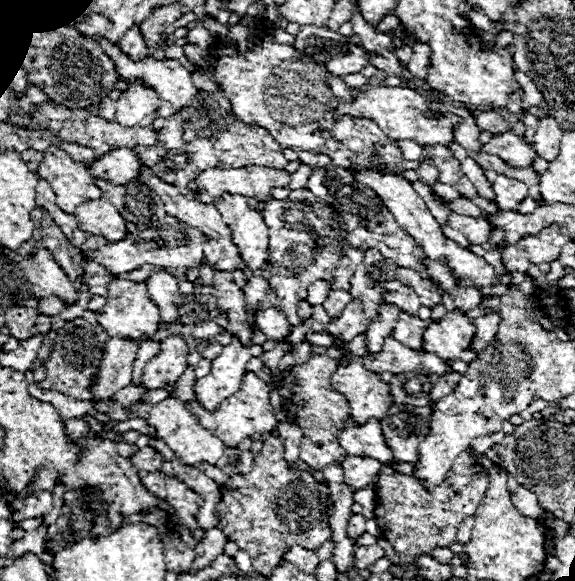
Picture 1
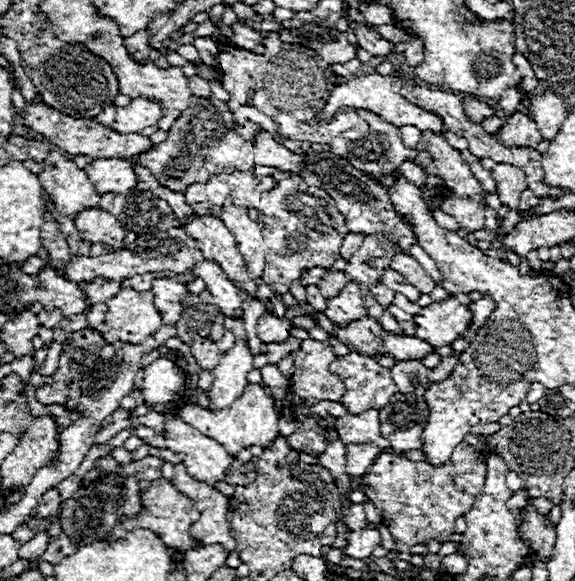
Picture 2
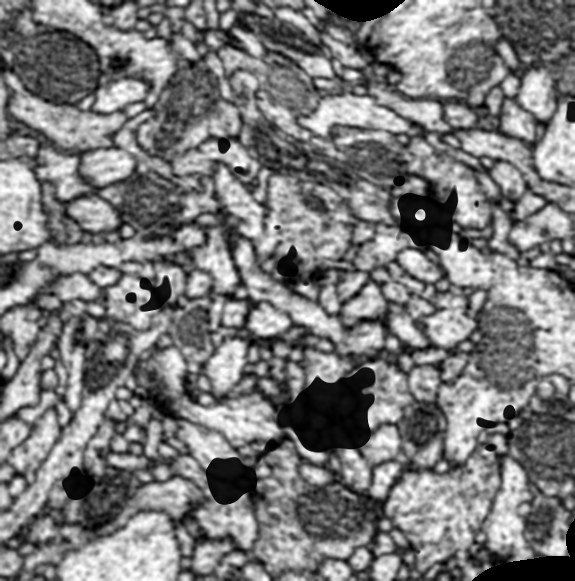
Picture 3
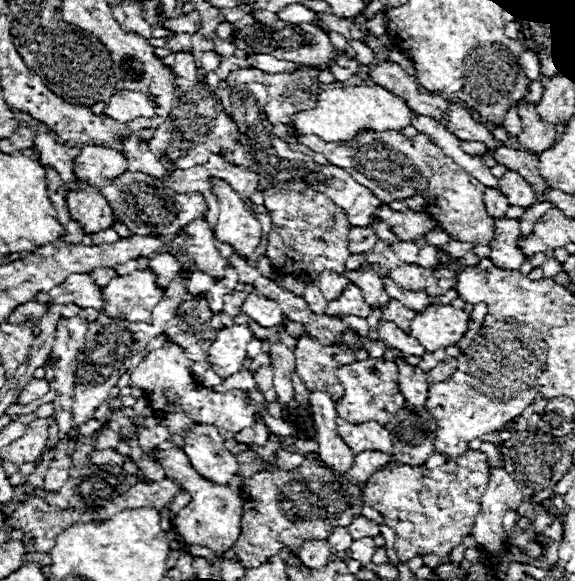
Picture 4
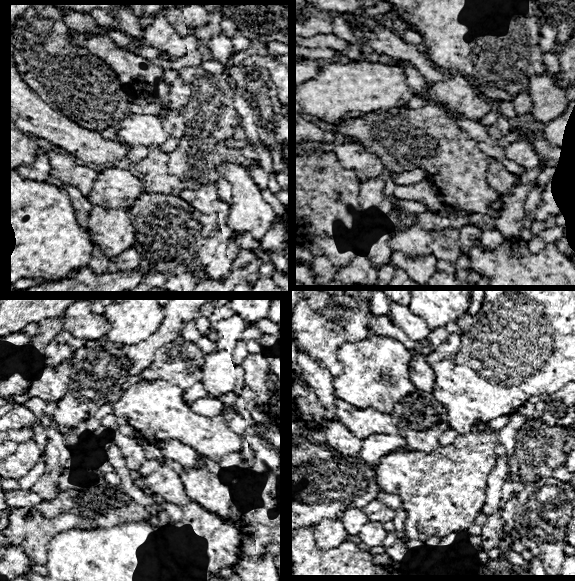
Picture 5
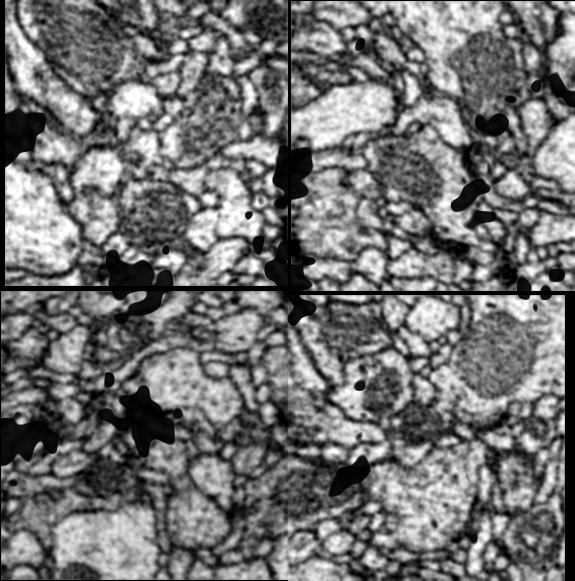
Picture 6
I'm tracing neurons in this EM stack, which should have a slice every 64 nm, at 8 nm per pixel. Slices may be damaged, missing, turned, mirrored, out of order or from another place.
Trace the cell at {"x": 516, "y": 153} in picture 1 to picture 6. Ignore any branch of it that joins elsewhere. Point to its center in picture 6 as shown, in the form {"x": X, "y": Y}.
{"x": 536, "y": 122}

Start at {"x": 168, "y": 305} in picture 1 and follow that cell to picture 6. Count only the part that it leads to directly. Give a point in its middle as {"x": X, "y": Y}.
{"x": 173, "y": 259}

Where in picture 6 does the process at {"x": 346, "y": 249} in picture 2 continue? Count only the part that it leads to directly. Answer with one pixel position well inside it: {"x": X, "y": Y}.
{"x": 367, "y": 212}

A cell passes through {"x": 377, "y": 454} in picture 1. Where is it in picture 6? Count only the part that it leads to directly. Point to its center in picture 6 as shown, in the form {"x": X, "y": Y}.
{"x": 291, "y": 410}

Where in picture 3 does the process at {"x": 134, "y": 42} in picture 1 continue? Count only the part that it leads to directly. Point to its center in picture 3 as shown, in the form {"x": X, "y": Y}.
{"x": 124, "y": 16}

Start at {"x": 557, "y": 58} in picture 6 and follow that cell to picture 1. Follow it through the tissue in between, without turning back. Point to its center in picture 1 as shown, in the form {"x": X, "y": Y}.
{"x": 548, "y": 138}

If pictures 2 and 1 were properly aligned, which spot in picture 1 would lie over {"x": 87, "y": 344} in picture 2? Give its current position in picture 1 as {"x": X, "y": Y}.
{"x": 85, "y": 333}

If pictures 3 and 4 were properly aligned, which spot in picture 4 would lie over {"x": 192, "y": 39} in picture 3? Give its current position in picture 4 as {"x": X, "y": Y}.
{"x": 199, "y": 62}

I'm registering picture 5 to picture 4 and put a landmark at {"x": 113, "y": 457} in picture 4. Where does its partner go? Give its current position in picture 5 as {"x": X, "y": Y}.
{"x": 105, "y": 475}

